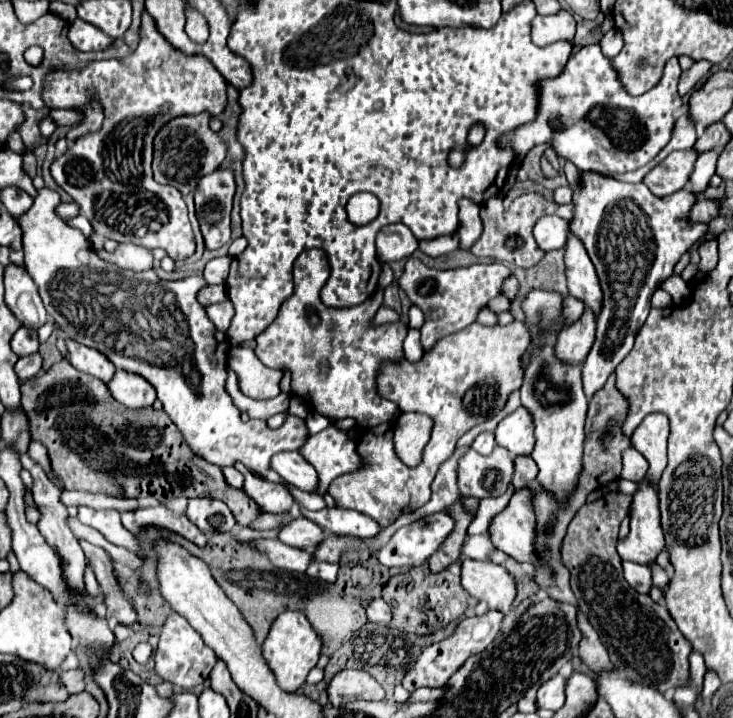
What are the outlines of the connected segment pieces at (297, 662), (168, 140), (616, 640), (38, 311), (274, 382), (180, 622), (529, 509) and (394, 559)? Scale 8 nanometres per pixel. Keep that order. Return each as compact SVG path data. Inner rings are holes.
M283 612L277 616L267 640L263 642L263 656L269 662L273 674L277 676L279 686L287 692L297 692L303 686L309 670L321 658L321 638L303 612Z
M209 112L195 116L173 118L167 126L161 126L155 136L155 154L153 154L153 174L159 184L175 186L183 196L195 190L197 182L219 168L227 156L227 144L209 128Z
M609 492L609 502L599 498L591 504L583 504L567 528L561 558L571 572L571 588L577 606L597 630L619 674L633 682L655 686L655 690L667 694L689 682L691 642L683 638L665 606L655 604L649 596L639 596L623 580L621 558L615 546L619 540L619 524L627 516L629 506L631 496L621 492Z
M5 266L5 302L23 326L39 328L47 322L45 306L37 294L35 282L29 278L25 266Z
M233 348L229 354L229 366L239 376L239 386L245 396L255 400L267 400L275 398L281 392L279 382L283 374L279 374L279 370L267 368L251 348Z
M175 612L165 620L165 624L161 628L159 648L157 648L153 658L155 658L157 674L163 680L169 680L169 682L173 682L175 686L179 686L183 690L191 690L193 686L203 684L209 678L209 672L213 670L213 666L217 662L215 652L209 646L205 646L203 638L199 638L199 632L195 632L191 628L191 624Z
M527 486L523 490L515 490L509 504L505 506L505 510L501 510L489 524L489 536L491 542L497 550L505 552L507 556L515 558L517 562L529 564L533 568L537 568L541 564L539 554L535 550L535 530L537 530L537 518L535 518L535 510L533 510L533 486Z
M447 512L425 516L409 526L399 528L391 542L379 550L377 558L385 566L419 566L425 564L431 554L453 532L455 520Z

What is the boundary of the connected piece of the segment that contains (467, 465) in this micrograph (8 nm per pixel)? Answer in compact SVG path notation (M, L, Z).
M497 446L489 456L481 456L473 448L469 448L465 456L459 458L457 486L463 498L471 496L483 500L491 496L501 496L509 488L511 476L513 458L501 446Z

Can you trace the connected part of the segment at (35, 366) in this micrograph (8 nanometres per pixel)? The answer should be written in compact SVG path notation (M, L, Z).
M29 354L29 356L23 356L17 360L15 364L15 372L21 380L31 380L39 374L41 370L41 356L39 354Z

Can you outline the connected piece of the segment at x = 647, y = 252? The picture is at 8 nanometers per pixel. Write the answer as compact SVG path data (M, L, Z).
M581 172L581 188L575 188L573 192L575 192L573 194L575 216L571 220L571 232L583 242L591 262L595 264L595 270L597 270L597 276L601 280L601 288L605 294L603 310L597 318L597 336L595 336L591 352L587 354L583 362L583 392L591 400L593 394L603 388L603 384L613 374L613 370L621 364L621 360L631 352L635 336L649 314L653 292L661 286L665 278L673 274L673 268L679 262L679 258L701 236L707 234L707 224L693 222L689 218L691 206L697 202L697 196L691 194L689 188L683 188L675 194L659 198L651 194L645 184L627 184L627 182L619 182L619 180L613 180L595 172Z

